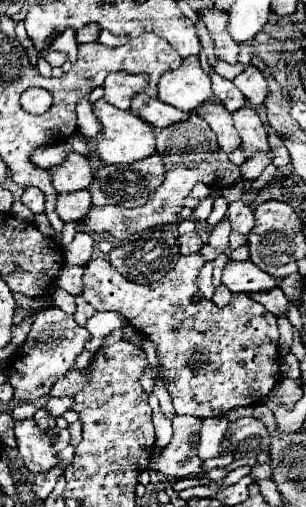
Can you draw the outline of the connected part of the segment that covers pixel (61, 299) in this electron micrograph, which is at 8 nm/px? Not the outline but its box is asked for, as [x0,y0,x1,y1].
[52,288,76,314]

